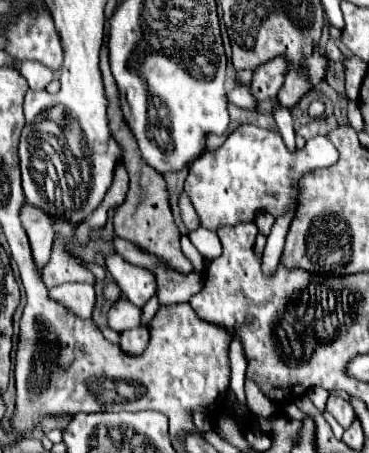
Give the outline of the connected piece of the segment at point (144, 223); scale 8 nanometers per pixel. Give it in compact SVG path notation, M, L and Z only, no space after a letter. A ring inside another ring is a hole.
M105 34L103 38L103 48L100 52L99 68L101 74L103 74L103 82L105 82L105 92L107 92L107 98L109 98L109 126L111 126L111 132L113 136L117 138L119 146L123 146L123 156L125 156L125 168L129 172L129 192L127 192L127 200L115 210L115 234L119 238L125 238L125 240L131 240L131 242L139 242L139 246L143 250L149 250L153 254L157 254L159 258L163 258L165 262L169 262L169 266L173 266L173 270L177 272L191 272L191 264L189 260L183 256L181 252L181 246L179 246L179 240L181 240L181 232L175 224L175 218L171 214L171 206L169 206L169 194L167 194L167 184L163 180L163 176L153 170L143 158L141 158L141 152L139 152L139 146L137 146L137 140L133 136L133 132L129 130L123 114L121 114L121 104L119 104L119 90L117 90L117 84L111 76L111 70L109 70L109 50L107 50L107 42L109 42L109 36Z

